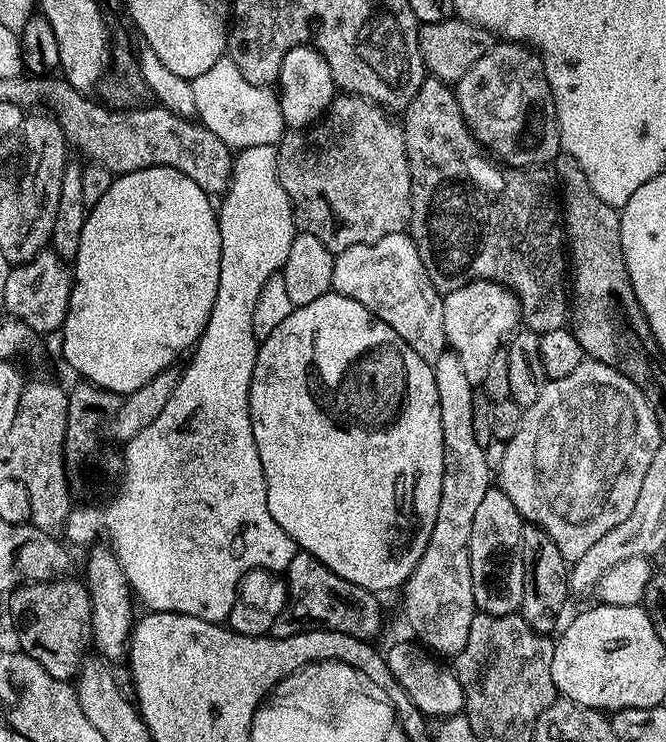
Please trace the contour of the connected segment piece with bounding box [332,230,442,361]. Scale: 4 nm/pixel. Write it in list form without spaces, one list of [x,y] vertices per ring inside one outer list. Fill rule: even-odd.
[[[388,230],[385,232],[388,233],[385,236],[378,237],[373,244],[361,242],[348,251],[341,251],[337,255],[334,262],[332,291],[338,294],[346,294],[346,298],[354,298],[354,302],[362,302],[362,306],[366,306],[374,314],[378,314],[396,328],[398,334],[406,342],[410,342],[410,346],[414,346],[414,350],[421,352],[428,360],[435,361],[442,352],[442,349],[436,344],[436,340],[432,340],[432,336],[436,336],[436,332],[432,332],[432,328],[428,328],[428,332],[424,332],[424,328],[416,328],[416,332],[412,332],[411,328],[412,320],[420,320],[422,308],[424,308],[424,312],[428,312],[428,316],[432,316],[432,311],[438,308],[434,293],[428,281],[424,279],[424,272],[420,269],[418,262],[418,254],[414,250],[408,232],[404,230]]]

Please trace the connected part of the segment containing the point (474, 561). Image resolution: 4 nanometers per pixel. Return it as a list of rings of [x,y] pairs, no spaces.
[[[490,487],[474,514],[466,553],[474,602],[481,612],[492,616],[509,615],[516,604],[506,595],[521,597],[526,581],[523,525],[524,519],[518,514],[517,507],[498,489]]]

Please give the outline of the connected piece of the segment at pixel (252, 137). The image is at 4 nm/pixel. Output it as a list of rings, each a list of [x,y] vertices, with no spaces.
[[[218,59],[214,66],[202,70],[201,77],[191,80],[194,106],[204,115],[207,127],[237,153],[258,150],[261,146],[278,148],[289,132],[282,122],[282,110],[277,97],[267,88],[255,88],[232,68],[231,63]]]

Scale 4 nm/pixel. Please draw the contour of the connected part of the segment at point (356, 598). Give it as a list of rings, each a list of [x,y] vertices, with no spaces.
[[[303,550],[297,551],[296,557],[290,562],[286,570],[286,583],[288,585],[287,615],[292,615],[292,620],[301,629],[328,628],[330,631],[342,631],[344,634],[353,635],[354,638],[371,641],[380,632],[380,623],[384,616],[380,613],[380,604],[377,593],[368,592],[362,586],[354,586],[354,582],[346,582],[338,574],[334,574],[318,558],[314,558]]]

